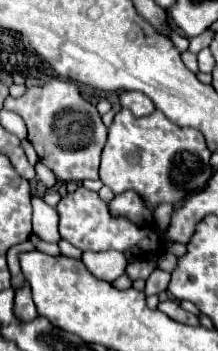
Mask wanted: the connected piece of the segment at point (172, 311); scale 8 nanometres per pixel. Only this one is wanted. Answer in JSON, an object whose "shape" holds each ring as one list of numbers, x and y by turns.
{"shape":[[168,299,168,301,160,303,158,309,164,311,164,313,168,313,168,317,172,317,172,319,176,319,176,321,180,321,180,323,198,325,198,317,192,315,192,313,188,313,188,311,184,311,176,299]]}

